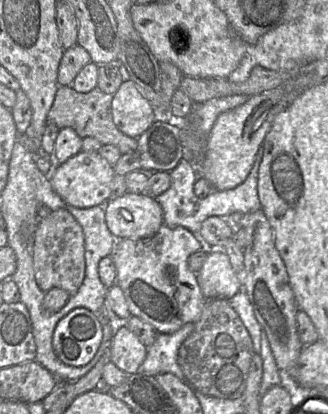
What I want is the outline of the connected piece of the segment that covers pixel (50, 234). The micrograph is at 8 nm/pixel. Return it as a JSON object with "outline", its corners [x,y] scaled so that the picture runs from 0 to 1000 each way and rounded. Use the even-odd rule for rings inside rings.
{"outline":[[[204,505],[159,510],[137,529],[119,534],[104,560],[98,621],[107,676],[128,703],[143,705],[159,696],[186,696],[213,713],[226,713],[238,703],[259,667],[256,565],[247,543]]]}

